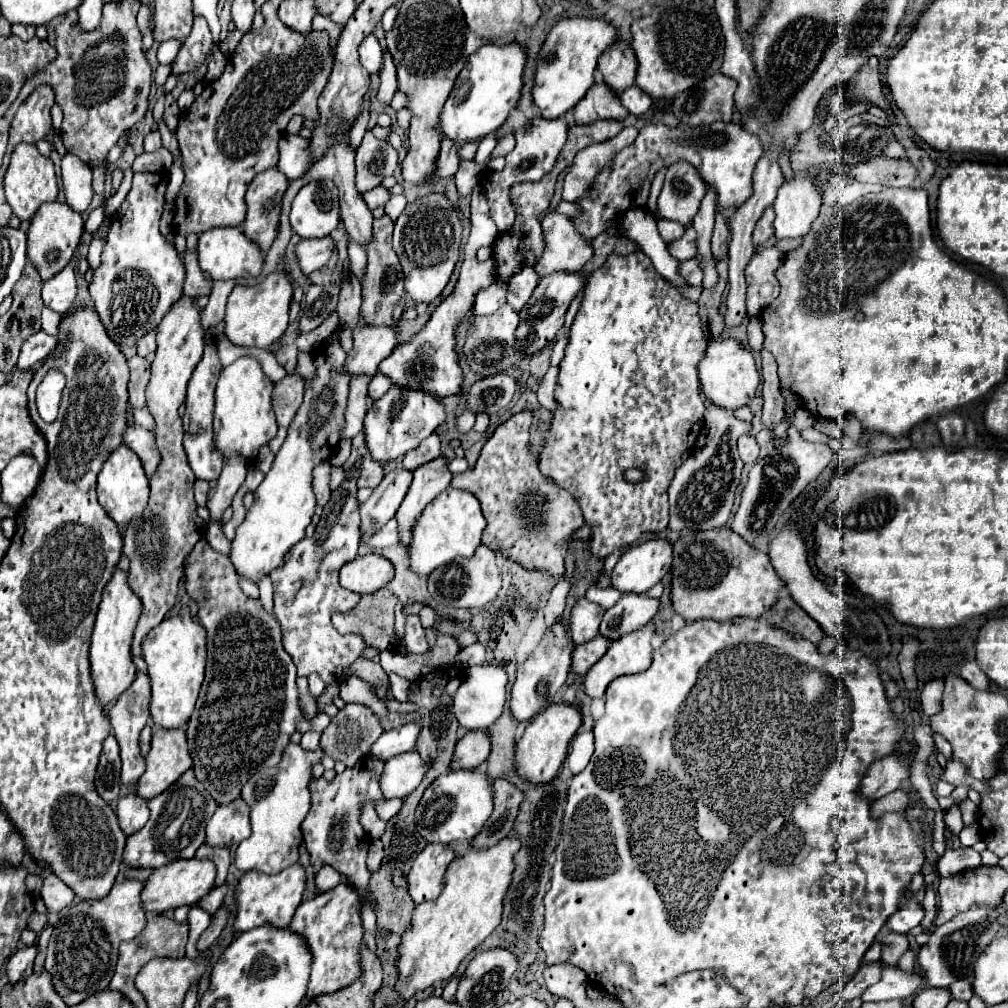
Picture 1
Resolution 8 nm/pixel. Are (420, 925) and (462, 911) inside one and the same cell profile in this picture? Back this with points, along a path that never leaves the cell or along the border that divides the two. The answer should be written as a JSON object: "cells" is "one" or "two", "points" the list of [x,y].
{"cells":"one","points":[[433,925]]}

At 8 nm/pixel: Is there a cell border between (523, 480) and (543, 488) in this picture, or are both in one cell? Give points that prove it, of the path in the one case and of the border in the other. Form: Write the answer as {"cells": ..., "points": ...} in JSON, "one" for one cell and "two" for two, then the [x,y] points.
{"cells":"one","points":[[533,486]]}

